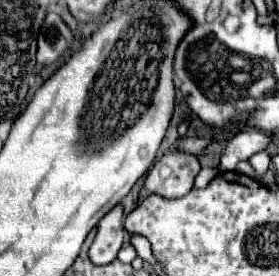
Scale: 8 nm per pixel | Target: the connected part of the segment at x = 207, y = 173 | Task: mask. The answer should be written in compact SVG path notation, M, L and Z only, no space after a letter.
M203 167L203 169L199 171L199 175L195 177L195 187L197 187L197 189L205 187L205 185L215 177L215 175L217 175L215 169L211 169L211 167Z

